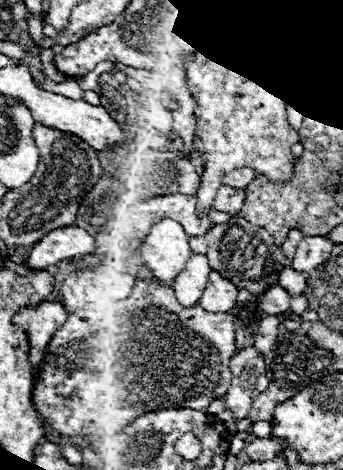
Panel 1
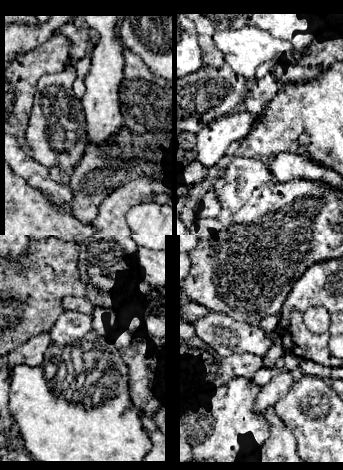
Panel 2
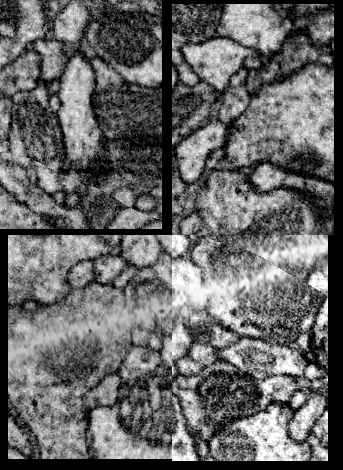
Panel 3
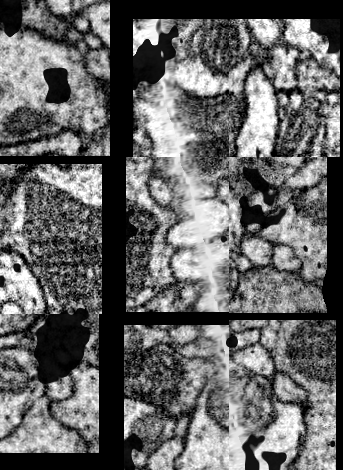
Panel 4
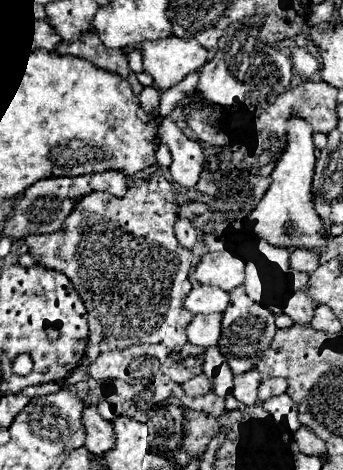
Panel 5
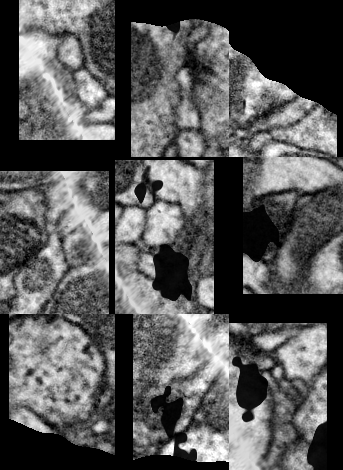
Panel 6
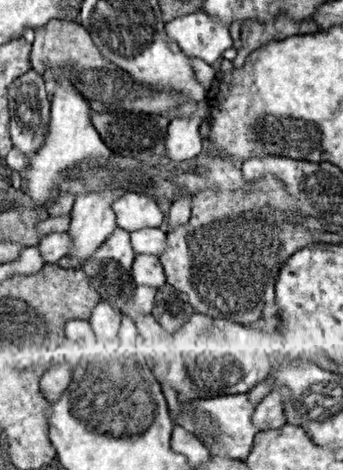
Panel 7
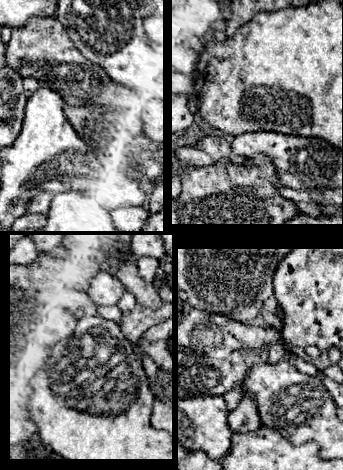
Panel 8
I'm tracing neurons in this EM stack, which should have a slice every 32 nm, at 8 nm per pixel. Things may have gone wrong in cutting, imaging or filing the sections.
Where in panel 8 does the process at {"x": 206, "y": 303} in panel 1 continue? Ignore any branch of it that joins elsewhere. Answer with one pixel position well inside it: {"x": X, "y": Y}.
{"x": 146, "y": 242}

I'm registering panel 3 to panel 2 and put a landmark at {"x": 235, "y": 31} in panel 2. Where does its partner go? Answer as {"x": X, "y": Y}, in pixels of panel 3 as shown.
{"x": 206, "y": 42}

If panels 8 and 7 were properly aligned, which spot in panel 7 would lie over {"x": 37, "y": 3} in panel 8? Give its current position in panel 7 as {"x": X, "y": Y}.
{"x": 59, "y": 8}

